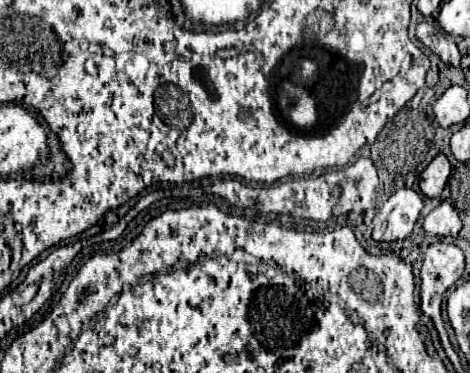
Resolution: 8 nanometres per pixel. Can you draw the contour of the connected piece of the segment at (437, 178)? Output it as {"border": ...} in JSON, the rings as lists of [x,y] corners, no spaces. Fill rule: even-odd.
{"border":[[[437,155],[429,165],[427,169],[421,173],[419,177],[419,189],[425,197],[433,199],[433,197],[439,197],[447,179],[449,179],[449,173],[451,173],[451,165],[449,165],[449,159],[445,155]]]}

